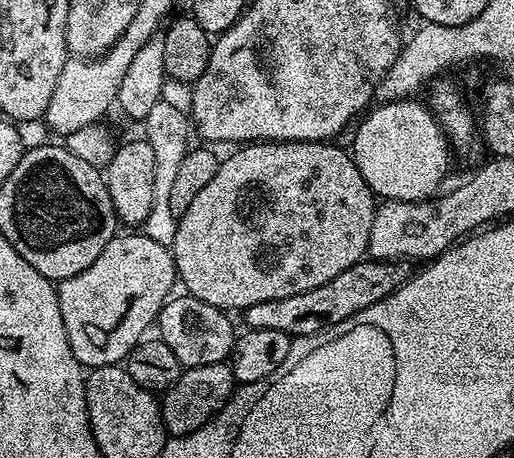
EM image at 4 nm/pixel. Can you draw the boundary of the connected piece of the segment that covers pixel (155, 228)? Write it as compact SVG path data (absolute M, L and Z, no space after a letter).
M163 99L150 108L147 116L142 119L142 126L144 126L143 135L153 149L154 155L154 202L143 224L142 232L163 246L171 247L177 232L178 217L170 207L171 186L179 171L179 165L190 149L188 140L190 136L192 137L192 126L187 114L179 112L178 108L172 107Z

